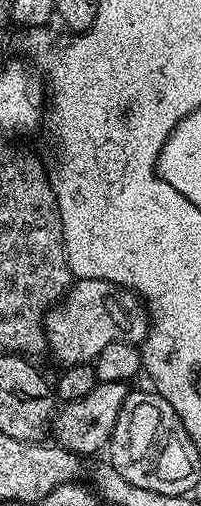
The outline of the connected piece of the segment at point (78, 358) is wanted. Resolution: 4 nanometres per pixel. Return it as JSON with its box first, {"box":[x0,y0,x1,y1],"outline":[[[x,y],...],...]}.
{"box":[46,276,152,366],"outline":[[[79,276],[71,284],[60,304],[46,314],[46,348],[49,356],[59,361],[59,366],[85,365],[93,363],[110,343],[128,341],[145,342],[147,333],[151,332],[152,322],[147,306],[133,289],[123,289],[111,281],[88,279]]]}

